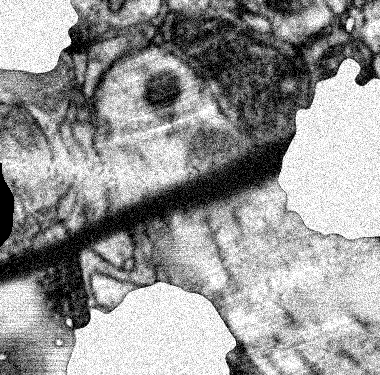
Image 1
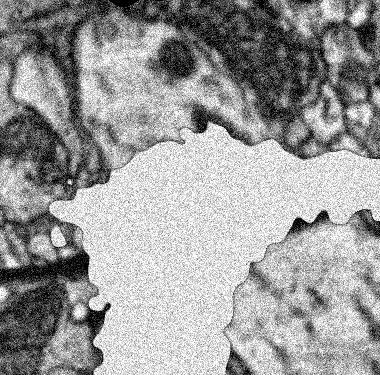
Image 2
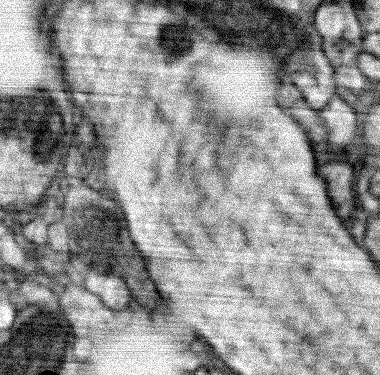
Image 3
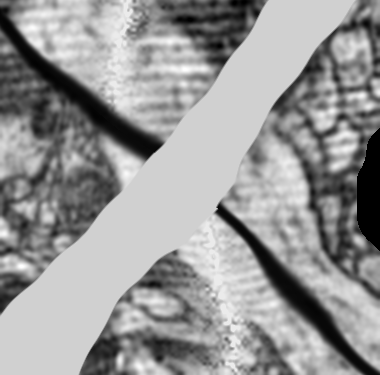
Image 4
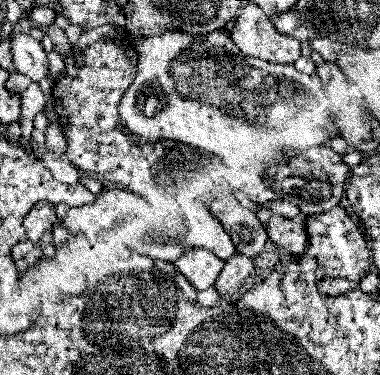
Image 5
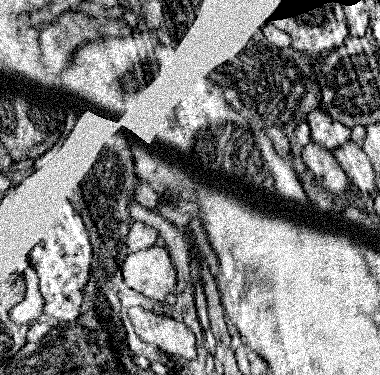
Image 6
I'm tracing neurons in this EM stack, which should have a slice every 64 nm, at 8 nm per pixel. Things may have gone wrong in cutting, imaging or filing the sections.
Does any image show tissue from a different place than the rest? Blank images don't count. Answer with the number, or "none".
5

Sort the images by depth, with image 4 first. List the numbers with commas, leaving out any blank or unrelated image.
4, 3, 2, 1, 6

